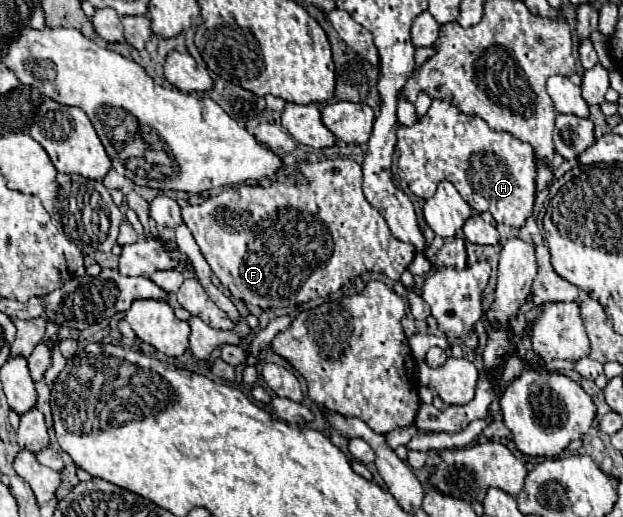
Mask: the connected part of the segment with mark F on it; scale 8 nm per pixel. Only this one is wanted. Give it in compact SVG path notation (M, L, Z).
M351 158L319 162L301 160L299 170L305 176L303 184L237 184L217 196L211 196L199 206L183 208L183 222L193 232L201 254L219 282L235 294L235 298L243 298L247 304L259 304L261 308L285 308L337 292L365 270L383 272L389 278L399 280L417 250L413 244L397 240L385 218L367 202L361 190L361 166Z

